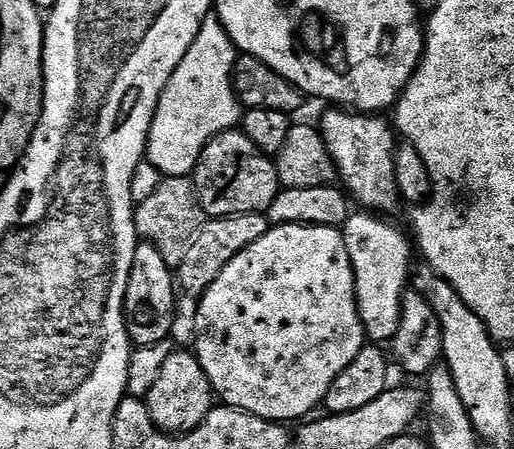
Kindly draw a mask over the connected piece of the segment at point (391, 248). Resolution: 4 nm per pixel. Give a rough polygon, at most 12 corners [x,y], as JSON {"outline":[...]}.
{"outline":[[355,212],[342,227],[363,333],[394,335],[413,242]]}

